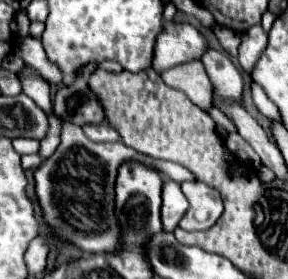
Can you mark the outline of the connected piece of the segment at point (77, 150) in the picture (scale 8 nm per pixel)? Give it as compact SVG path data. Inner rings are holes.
M62 120L62 142L56 148L56 152L34 172L36 180L36 192L38 200L44 210L44 218L48 226L64 240L70 240L72 244L80 246L84 252L112 252L118 248L120 242L120 226L116 222L116 216L112 212L114 204L114 180L116 170L124 160L144 160L146 164L154 168L162 168L166 176L170 176L176 182L184 180L196 180L196 176L174 162L162 162L154 160L150 156L142 156L136 150L128 148L122 142L92 142L80 126Z

